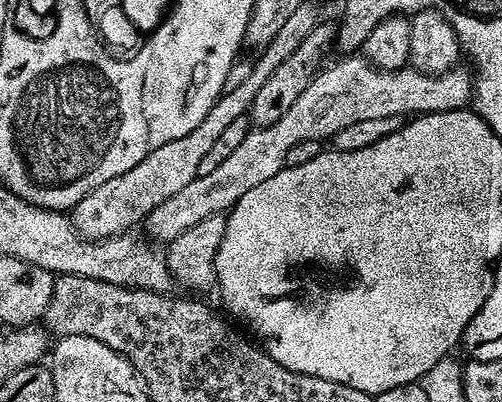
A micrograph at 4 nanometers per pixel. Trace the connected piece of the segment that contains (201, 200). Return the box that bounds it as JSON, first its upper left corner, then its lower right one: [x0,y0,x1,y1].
[143,55,474,243]

